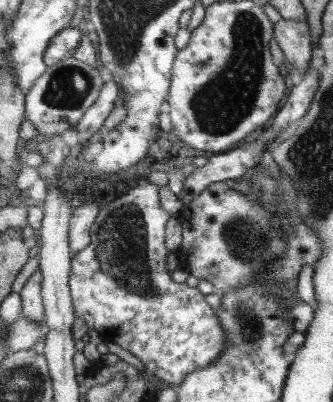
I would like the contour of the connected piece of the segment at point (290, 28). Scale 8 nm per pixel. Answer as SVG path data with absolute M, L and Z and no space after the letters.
M282 19L274 25L274 38L286 57L286 63L297 70L296 74L303 77L314 56L310 24L306 21Z

